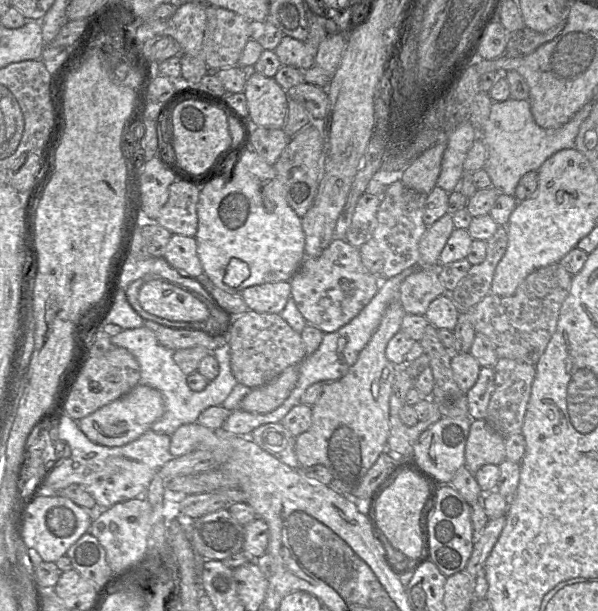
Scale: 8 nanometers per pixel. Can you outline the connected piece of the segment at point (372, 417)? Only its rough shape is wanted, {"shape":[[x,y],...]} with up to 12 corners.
{"shape":[[386,309],[342,378],[325,384],[301,466],[354,498],[386,450],[399,367],[386,355],[406,315]]}

